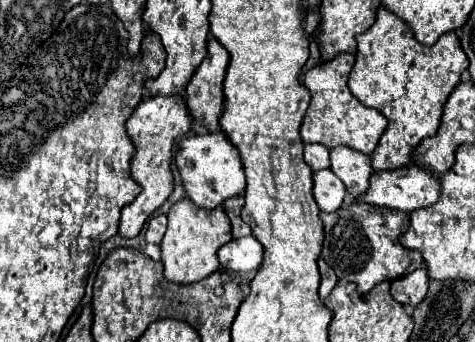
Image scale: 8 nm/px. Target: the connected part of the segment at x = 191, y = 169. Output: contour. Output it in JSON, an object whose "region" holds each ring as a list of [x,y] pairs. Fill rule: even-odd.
{"region":[[[222,132],[194,134],[194,136],[182,138],[178,144],[178,152],[174,156],[174,164],[180,172],[186,198],[190,198],[198,208],[212,210],[212,208],[220,206],[224,200],[244,192],[246,178],[242,172],[240,154]]]}

